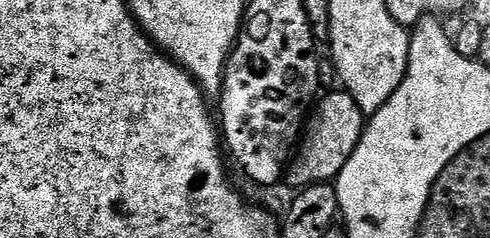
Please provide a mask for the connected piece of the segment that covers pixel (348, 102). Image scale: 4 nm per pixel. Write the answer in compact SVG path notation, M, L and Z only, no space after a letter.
M338 90L322 95L302 133L295 155L287 165L287 183L293 190L309 188L312 184L336 181L345 163L355 154L355 146L364 132L365 113L349 92Z

